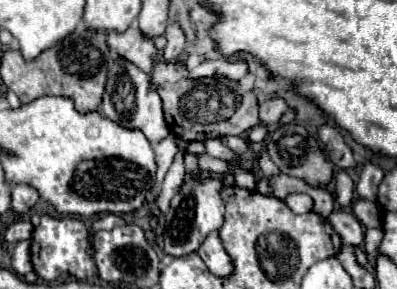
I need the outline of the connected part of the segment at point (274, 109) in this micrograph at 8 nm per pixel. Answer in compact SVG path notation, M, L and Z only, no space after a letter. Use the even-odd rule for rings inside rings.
M270 97L270 99L266 99L260 105L262 125L274 125L274 123L278 123L286 109L288 109L288 105L286 105L286 101L282 97Z

